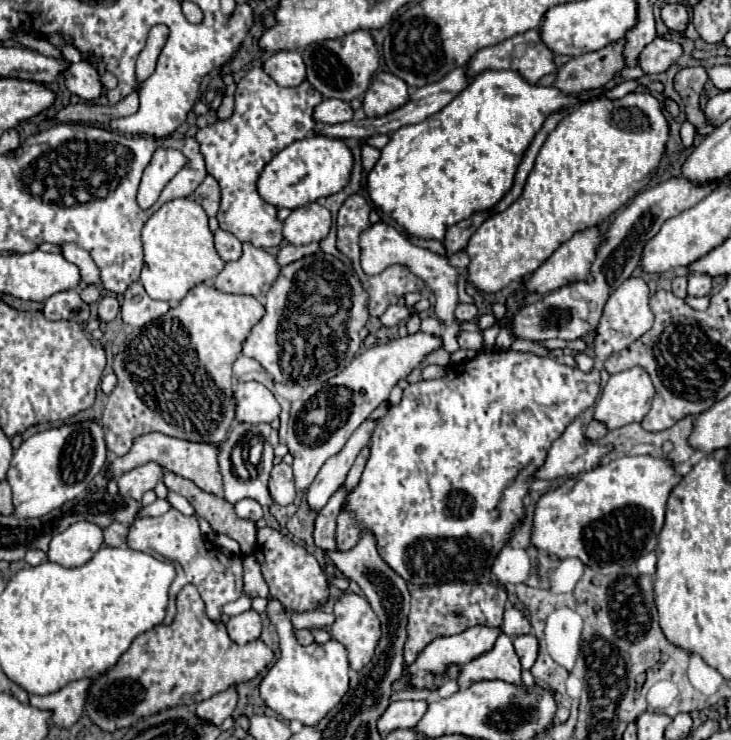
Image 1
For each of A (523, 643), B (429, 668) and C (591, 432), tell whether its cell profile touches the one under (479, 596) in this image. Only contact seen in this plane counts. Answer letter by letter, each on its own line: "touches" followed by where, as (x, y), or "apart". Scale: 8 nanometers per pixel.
A: apart
B: touches (451, 635)
C: apart

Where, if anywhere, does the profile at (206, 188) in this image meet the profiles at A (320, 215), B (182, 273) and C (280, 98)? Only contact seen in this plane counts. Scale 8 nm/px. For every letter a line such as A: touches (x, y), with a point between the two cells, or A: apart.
A: apart
B: touches (200, 206)
C: touches (219, 189)

